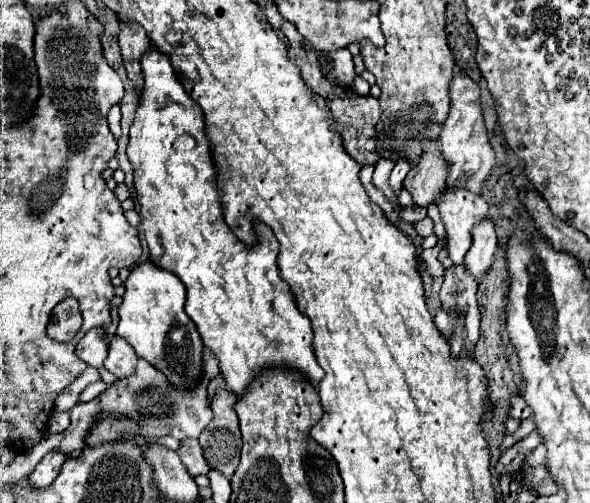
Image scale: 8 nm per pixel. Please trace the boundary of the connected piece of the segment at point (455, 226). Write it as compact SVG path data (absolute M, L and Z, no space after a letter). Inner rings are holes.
M449 189L445 195L437 201L443 225L445 225L445 251L449 259L459 265L463 263L465 253L471 247L471 229L479 223L489 219L487 213L487 203L483 197L471 193L471 191L461 191L461 189Z

